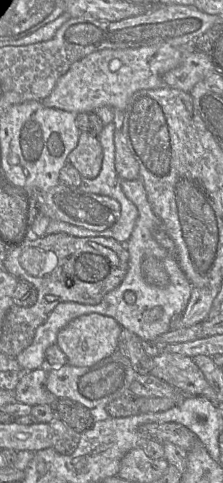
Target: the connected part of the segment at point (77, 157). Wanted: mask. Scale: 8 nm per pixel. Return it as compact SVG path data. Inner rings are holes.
M81 132L77 146L69 153L68 163L73 165L83 178L96 178L102 167L103 151L98 137Z

